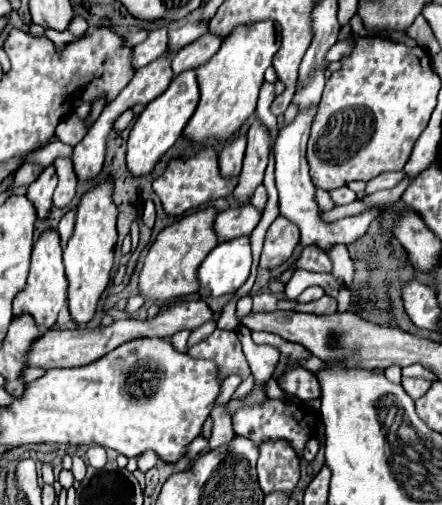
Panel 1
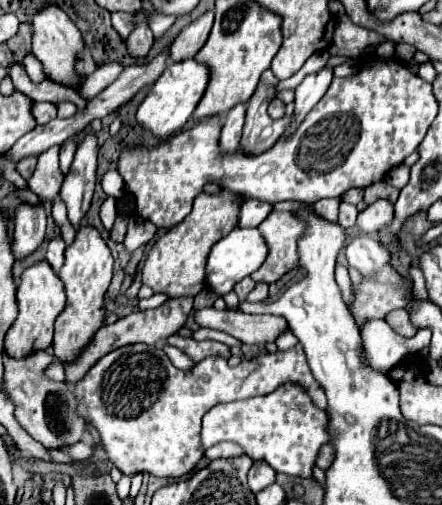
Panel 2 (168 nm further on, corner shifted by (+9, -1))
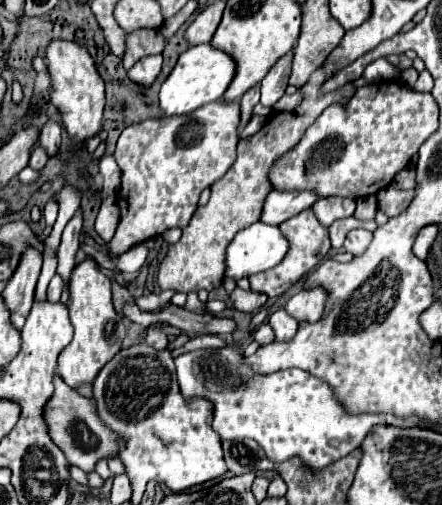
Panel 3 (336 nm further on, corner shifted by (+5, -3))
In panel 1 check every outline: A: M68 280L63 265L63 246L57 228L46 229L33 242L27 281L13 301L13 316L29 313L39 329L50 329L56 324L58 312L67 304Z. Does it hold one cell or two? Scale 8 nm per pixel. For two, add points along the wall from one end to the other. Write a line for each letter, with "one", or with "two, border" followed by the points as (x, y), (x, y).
A: one

